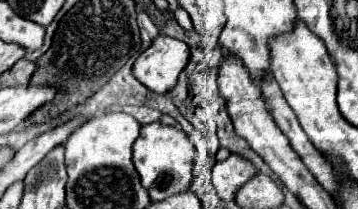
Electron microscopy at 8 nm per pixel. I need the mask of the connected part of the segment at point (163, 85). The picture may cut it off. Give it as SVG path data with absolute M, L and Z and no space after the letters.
M156 37L152 45L136 59L134 77L154 93L168 93L178 75L184 71L190 59L190 49L184 41L172 37Z

